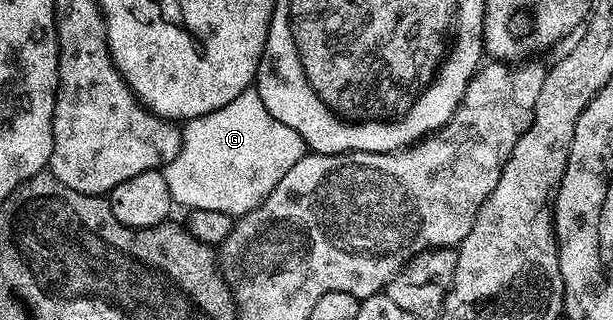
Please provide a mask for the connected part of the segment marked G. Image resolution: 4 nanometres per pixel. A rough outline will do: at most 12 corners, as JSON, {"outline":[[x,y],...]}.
{"outline":[[254,88],[182,127],[172,203],[242,216],[305,153]]}

